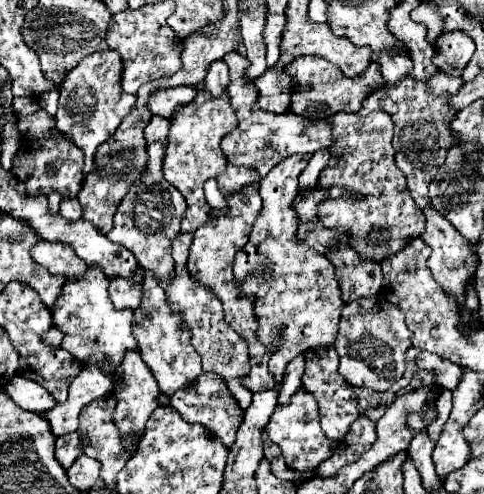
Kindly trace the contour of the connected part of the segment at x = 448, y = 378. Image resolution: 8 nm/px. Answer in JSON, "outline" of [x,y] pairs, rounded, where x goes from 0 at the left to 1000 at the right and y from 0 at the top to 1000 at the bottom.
{"outline":[[[866,711],[862,715],[862,743],[866,747],[886,747],[903,759],[903,779],[919,783],[919,787],[940,787],[940,779],[948,779],[952,763],[957,763],[957,743],[952,739],[940,739],[907,719],[895,719],[895,715],[882,715],[882,711]]]}

